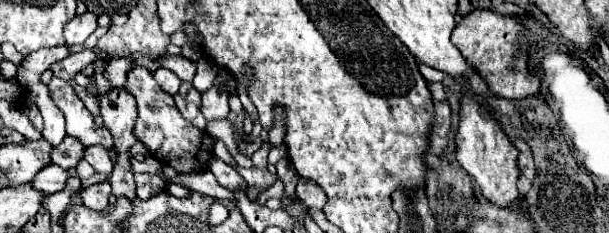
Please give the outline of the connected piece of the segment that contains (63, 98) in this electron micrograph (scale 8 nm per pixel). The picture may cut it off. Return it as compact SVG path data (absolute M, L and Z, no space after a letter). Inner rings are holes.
M58 77L50 79L50 97L56 99L58 109L66 117L66 131L72 137L78 137L86 147L90 145L104 145L110 150L110 133L106 129L96 129L92 113L84 107L82 99L76 95L76 91L70 87L68 81L62 81Z

